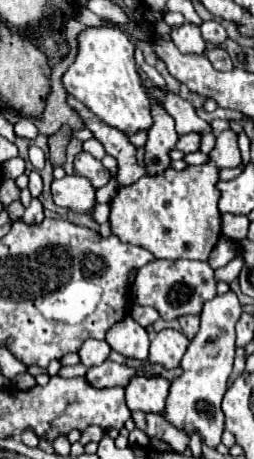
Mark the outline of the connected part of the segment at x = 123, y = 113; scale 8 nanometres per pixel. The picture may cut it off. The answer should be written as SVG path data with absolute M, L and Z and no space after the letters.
M115 25L91 27L79 35L79 53L75 63L65 73L63 85L69 95L85 103L103 123L117 127L125 135L149 131L153 125L149 97L163 105L167 95L165 89L159 89L151 83L143 85L135 63L135 45Z

